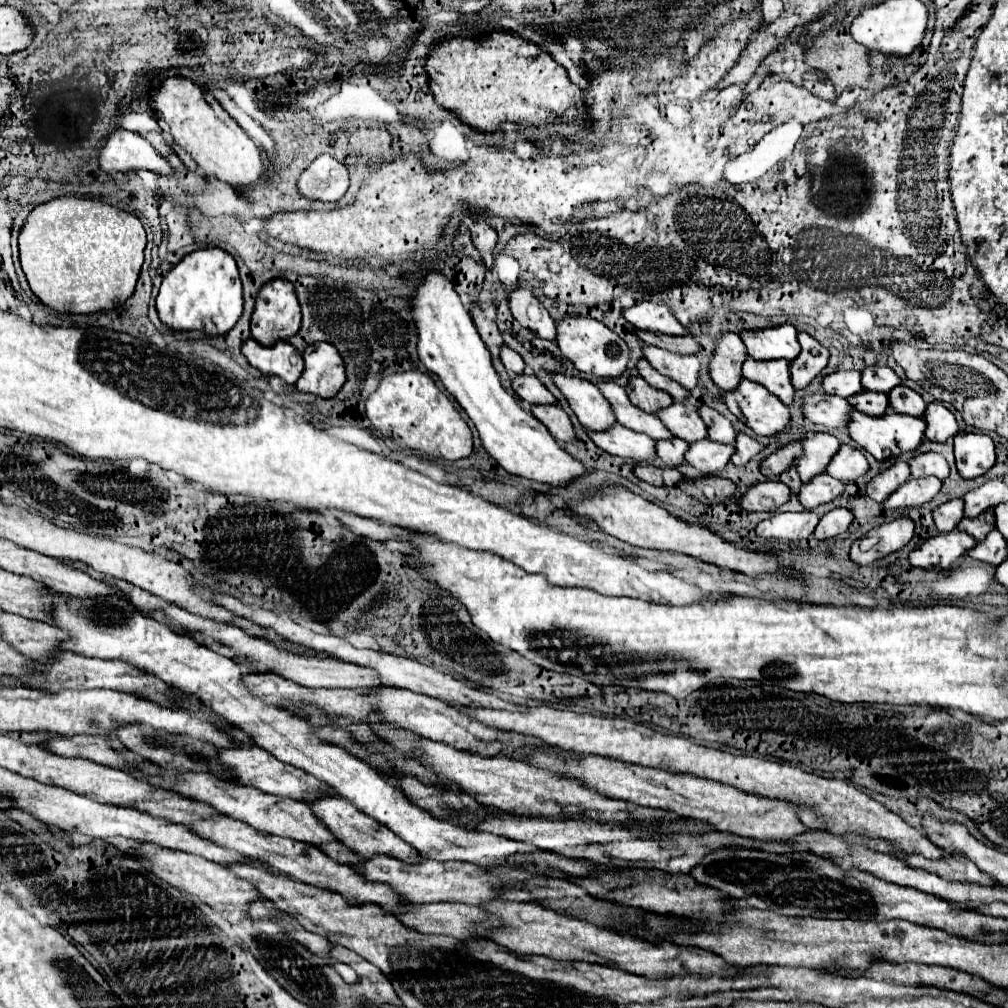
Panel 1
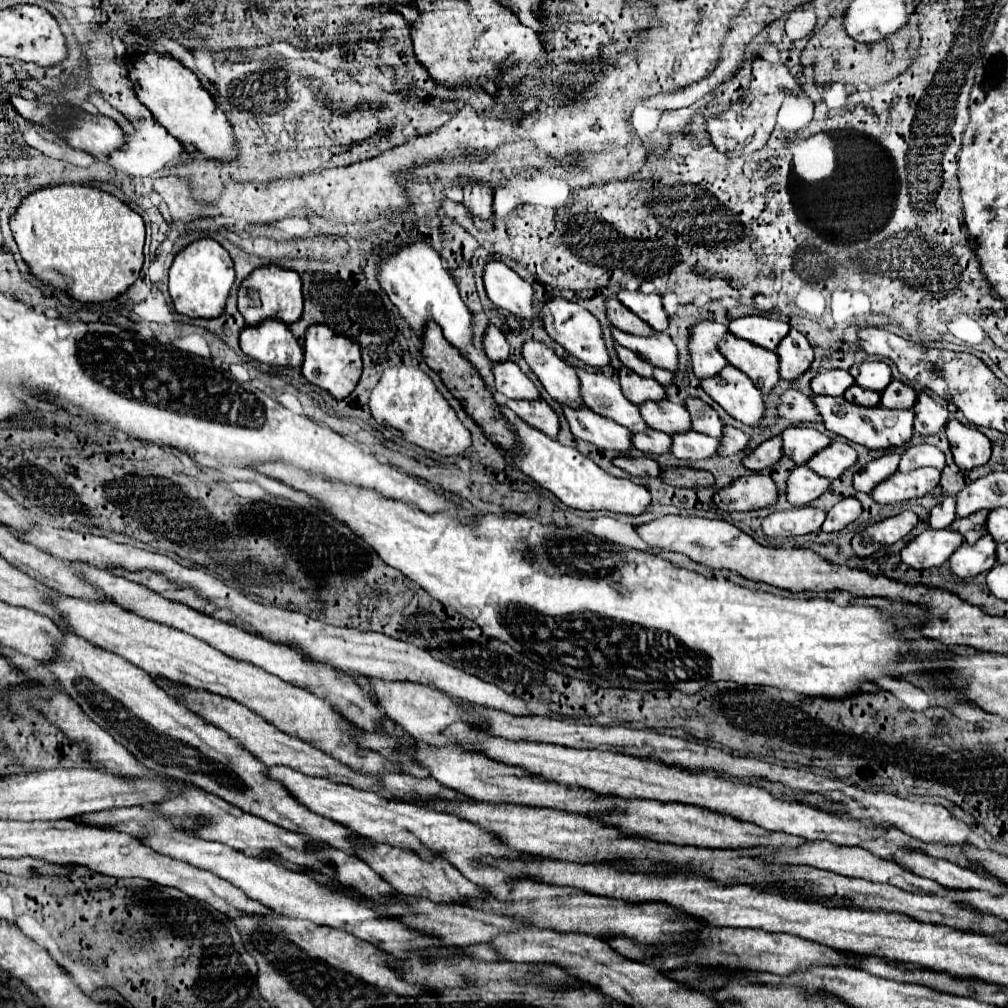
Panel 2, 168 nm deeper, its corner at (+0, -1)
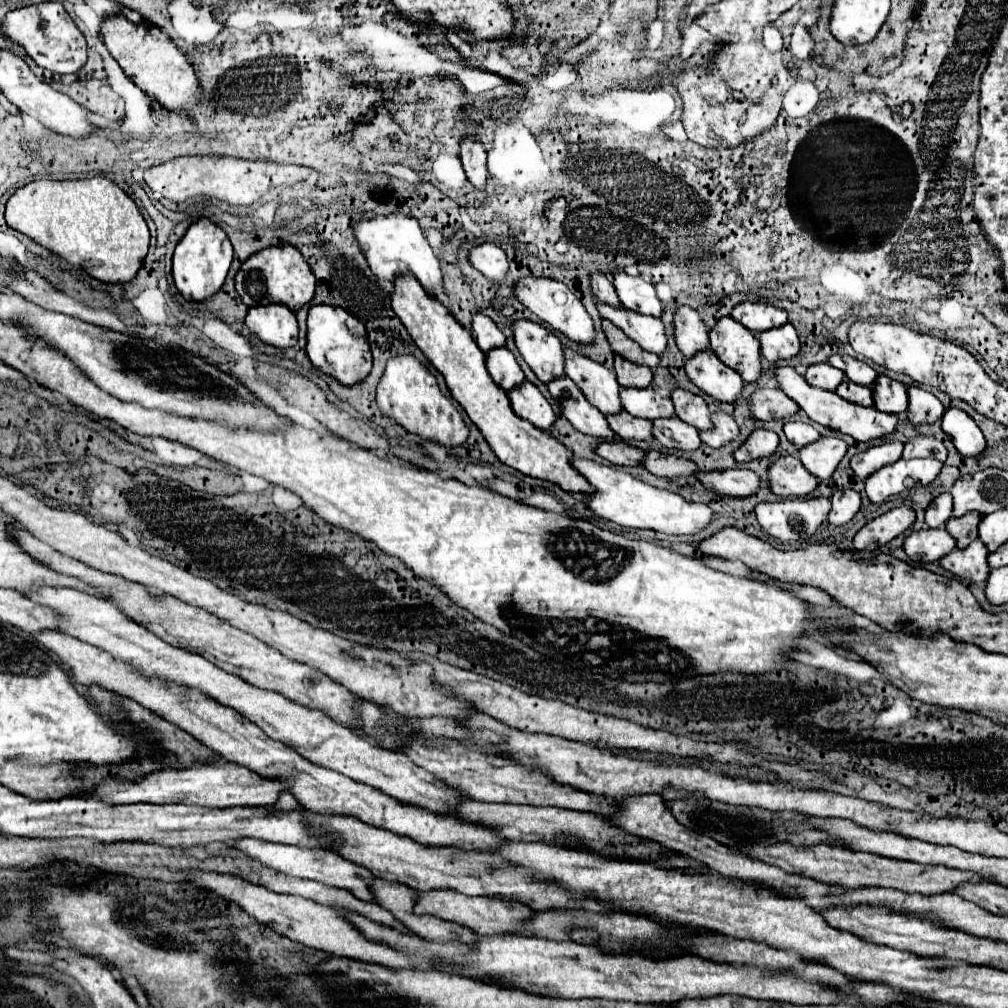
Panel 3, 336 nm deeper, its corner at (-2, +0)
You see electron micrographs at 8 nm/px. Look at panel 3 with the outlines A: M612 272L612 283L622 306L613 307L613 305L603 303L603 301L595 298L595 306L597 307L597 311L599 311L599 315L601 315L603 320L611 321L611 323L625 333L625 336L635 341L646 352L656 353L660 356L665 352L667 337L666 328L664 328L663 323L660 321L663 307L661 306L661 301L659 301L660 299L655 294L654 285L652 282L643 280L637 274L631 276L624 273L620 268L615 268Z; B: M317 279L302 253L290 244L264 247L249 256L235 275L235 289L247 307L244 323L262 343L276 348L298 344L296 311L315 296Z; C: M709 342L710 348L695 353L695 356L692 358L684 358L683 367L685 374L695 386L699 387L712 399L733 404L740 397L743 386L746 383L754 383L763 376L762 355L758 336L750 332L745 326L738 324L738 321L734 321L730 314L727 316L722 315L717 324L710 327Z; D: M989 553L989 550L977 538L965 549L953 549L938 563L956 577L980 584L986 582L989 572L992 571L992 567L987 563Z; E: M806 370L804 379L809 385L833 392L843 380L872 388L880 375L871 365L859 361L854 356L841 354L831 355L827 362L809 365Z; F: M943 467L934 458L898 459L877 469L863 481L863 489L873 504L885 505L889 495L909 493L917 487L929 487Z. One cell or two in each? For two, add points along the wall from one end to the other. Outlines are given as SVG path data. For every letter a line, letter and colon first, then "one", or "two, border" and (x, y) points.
A: two, border (622, 306), (641, 313), (659, 318)
B: two, border (249, 308), (258, 305), (282, 303), (295, 312)
C: two, border (709, 348), (728, 366), (746, 382)
D: one
E: two, border (825, 362), (838, 368), (846, 379)
F: one

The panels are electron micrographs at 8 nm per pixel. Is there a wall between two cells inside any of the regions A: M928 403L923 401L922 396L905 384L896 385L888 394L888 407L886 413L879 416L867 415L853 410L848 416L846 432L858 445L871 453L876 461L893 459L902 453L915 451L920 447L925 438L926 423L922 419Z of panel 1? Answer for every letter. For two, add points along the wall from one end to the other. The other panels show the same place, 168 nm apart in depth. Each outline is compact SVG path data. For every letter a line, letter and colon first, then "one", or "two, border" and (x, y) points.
A: two, border (890, 410), (904, 412), (921, 418)

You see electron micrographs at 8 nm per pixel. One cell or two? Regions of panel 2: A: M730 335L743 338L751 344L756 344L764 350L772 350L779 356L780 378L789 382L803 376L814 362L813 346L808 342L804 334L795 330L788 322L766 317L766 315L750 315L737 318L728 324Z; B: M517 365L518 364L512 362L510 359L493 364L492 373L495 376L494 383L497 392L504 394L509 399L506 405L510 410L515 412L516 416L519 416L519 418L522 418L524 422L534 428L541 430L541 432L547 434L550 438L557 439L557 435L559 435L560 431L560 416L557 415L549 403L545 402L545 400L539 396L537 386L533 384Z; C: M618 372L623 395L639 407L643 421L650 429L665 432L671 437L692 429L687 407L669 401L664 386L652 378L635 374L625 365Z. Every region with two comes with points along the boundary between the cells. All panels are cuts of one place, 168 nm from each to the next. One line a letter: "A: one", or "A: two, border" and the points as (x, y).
A: two, border (791, 327), (778, 343), (776, 351)
B: two, border (540, 397), (534, 399), (509, 399)
C: two, border (666, 399), (661, 401), (645, 401), (637, 406)

